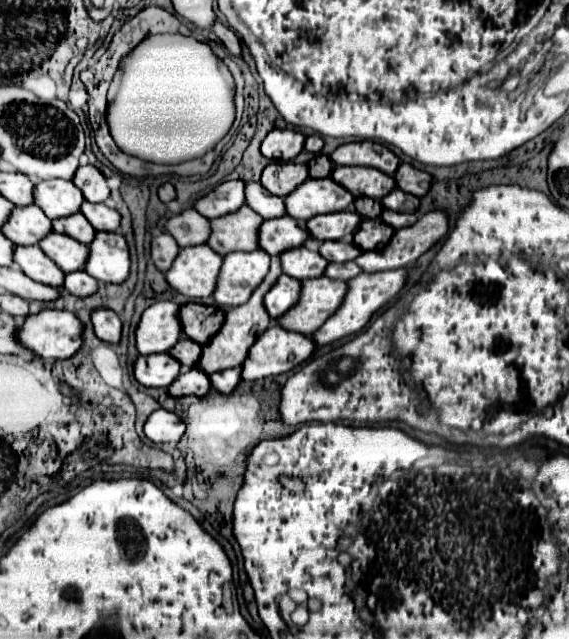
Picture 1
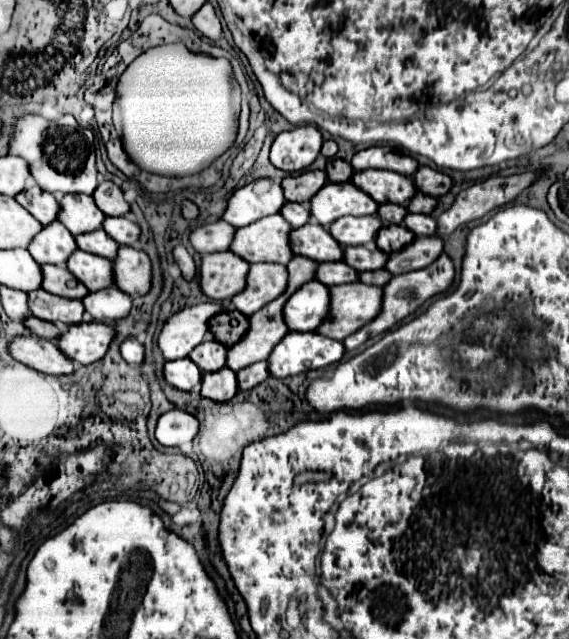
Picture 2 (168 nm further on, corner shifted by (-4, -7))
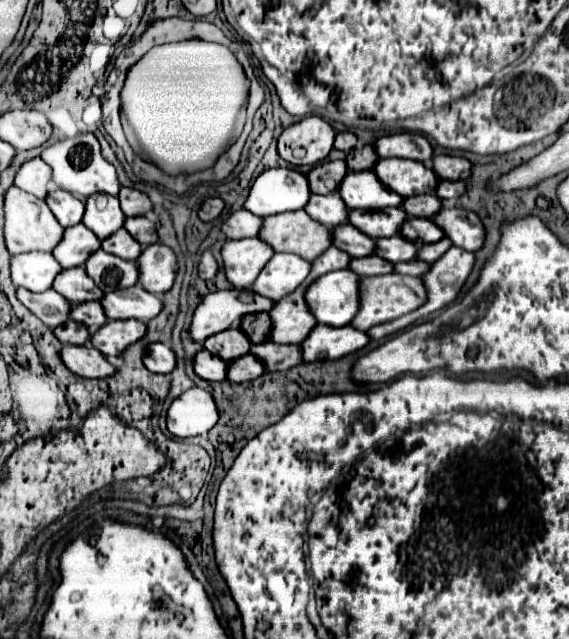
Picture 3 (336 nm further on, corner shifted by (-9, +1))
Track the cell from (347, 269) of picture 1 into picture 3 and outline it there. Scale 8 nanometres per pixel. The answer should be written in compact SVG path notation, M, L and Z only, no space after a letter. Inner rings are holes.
M408 261L408 263L396 263L394 269L396 273L402 273L402 275L412 275L412 277L422 277L424 273L430 271L430 265L432 263L426 263L426 261Z

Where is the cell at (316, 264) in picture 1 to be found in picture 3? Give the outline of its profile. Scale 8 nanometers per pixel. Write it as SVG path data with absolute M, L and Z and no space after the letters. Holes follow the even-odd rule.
M362 257L362 259L354 259L350 263L350 269L362 277L368 275L386 275L386 273L394 273L394 263L382 259L382 257Z

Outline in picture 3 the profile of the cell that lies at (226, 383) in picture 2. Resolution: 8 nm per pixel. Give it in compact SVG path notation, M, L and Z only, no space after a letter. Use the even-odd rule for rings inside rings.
M248 353L244 357L238 357L236 361L230 363L228 367L228 381L232 383L244 383L244 381L252 381L260 375L266 373L266 367L262 363L260 357Z

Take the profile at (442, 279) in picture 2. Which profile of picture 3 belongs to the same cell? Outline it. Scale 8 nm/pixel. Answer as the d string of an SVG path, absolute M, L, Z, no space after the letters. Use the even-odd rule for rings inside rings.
M450 247L450 251L446 251L446 253L432 265L430 273L426 273L426 275L422 277L424 283L426 283L426 289L428 289L428 303L422 305L420 309L416 309L416 311L404 315L404 317L398 317L398 319L394 319L394 321L388 321L388 323L382 323L382 325L372 327L372 329L368 331L370 339L384 339L384 337L388 337L388 335L394 335L394 333L398 333L398 331L402 331L402 329L406 329L406 327L410 327L410 325L414 325L414 323L418 323L418 321L422 321L422 319L428 319L432 313L440 311L442 307L454 303L456 297L458 297L458 293L460 293L460 289L464 287L468 275L470 275L472 269L474 269L474 261L476 261L474 253L464 251L464 249L458 249L458 247Z

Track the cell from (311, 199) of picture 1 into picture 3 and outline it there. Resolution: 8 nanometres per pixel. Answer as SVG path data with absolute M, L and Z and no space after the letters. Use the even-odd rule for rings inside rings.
M350 171L340 185L340 195L350 209L400 207L402 195L388 189L374 171Z

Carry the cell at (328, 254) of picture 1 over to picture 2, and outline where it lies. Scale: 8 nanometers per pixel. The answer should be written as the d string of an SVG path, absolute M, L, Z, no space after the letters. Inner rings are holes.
M359 245L359 247L343 247L343 261L357 269L359 273L361 271L375 271L375 269L381 269L387 261L387 253L379 251L377 247L367 247L367 245Z

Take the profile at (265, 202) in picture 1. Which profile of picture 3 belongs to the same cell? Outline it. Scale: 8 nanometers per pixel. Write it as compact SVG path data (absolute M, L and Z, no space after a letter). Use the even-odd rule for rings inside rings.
M330 193L330 195L312 195L308 205L306 205L306 213L320 221L322 225L328 225L328 227L338 227L338 225L344 225L346 223L346 213L348 213L348 207L346 203L342 201L340 193Z

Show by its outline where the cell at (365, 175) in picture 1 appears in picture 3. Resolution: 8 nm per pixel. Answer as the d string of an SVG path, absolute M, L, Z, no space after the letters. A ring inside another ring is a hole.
M380 159L374 171L386 187L394 189L402 197L434 193L438 185L438 175L430 167L410 159Z

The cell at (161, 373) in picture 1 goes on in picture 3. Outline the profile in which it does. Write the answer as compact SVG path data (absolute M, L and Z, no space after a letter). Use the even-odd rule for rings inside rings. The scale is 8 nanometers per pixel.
M204 349L194 359L194 371L208 381L224 381L228 373L228 363Z

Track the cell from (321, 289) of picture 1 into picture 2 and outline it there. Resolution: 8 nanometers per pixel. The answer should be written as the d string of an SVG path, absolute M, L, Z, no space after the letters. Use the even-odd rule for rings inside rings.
M345 283L329 289L331 307L329 319L325 319L317 331L329 339L341 341L355 333L365 321L371 321L381 309L381 287L365 283Z

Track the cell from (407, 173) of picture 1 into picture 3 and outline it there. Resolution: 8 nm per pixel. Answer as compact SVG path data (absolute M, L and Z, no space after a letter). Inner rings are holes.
M436 155L434 157L434 171L440 179L460 181L472 175L472 163L458 155Z

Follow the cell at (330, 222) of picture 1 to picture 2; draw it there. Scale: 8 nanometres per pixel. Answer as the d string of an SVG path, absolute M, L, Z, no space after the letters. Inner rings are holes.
M375 215L367 217L341 217L331 223L331 237L341 245L365 245L375 239L381 229L381 219Z

